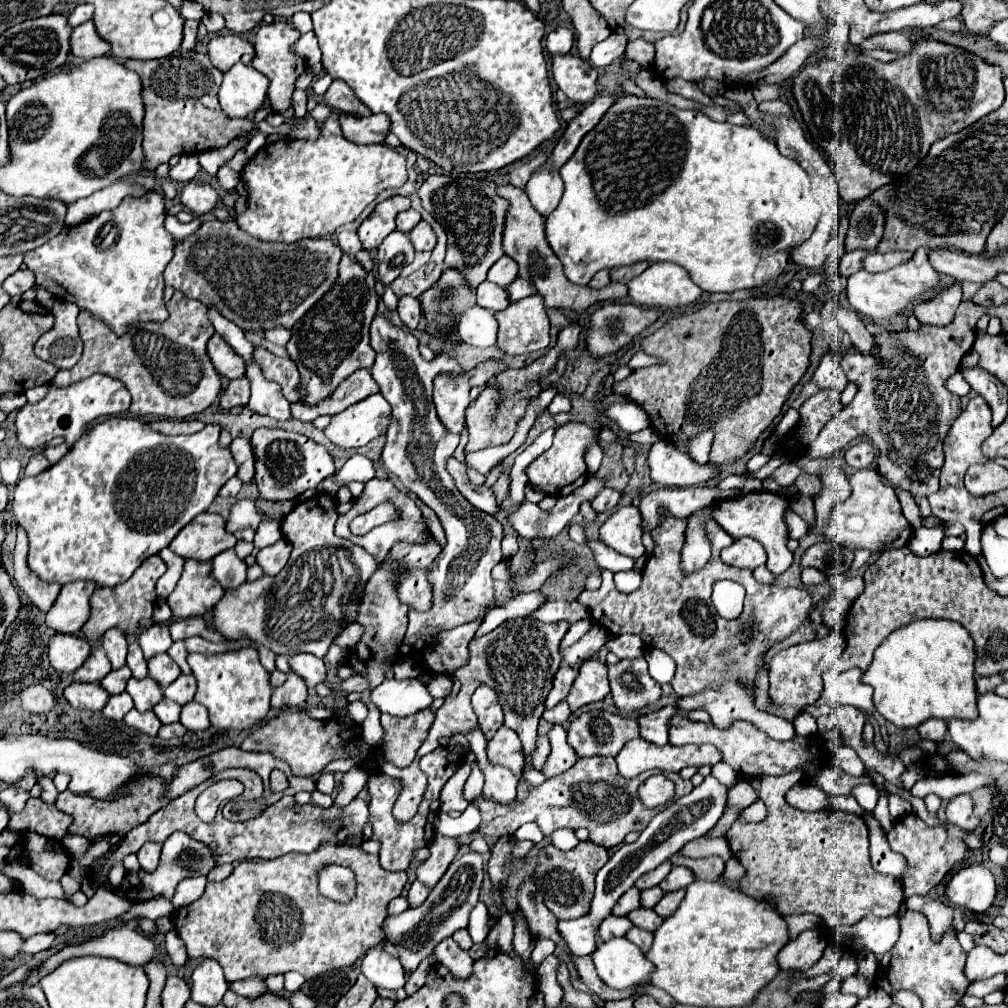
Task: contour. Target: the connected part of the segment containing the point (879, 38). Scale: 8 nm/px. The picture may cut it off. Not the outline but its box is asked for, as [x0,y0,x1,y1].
[862,33,912,55]

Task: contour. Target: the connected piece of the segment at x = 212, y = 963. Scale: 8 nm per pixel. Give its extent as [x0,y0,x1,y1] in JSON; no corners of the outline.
[192,959,228,1007]

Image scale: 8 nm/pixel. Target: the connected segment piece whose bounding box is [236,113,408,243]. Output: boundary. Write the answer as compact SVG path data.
M332 113L324 125L320 125L320 139L318 141L298 141L298 139L286 139L276 141L270 145L264 145L256 159L246 163L244 171L240 173L240 179L248 185L250 197L248 197L248 209L242 215L236 215L236 223L250 233L252 237L260 241L280 241L280 243L292 243L306 237L328 237L338 227L354 221L368 203L372 203L382 191L400 187L406 183L406 159L396 149L388 145L356 145L348 139L344 139L340 125L338 125L338 113Z

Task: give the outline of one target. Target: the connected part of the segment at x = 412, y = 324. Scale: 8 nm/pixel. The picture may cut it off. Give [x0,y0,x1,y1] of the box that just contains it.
[398,297,422,329]

